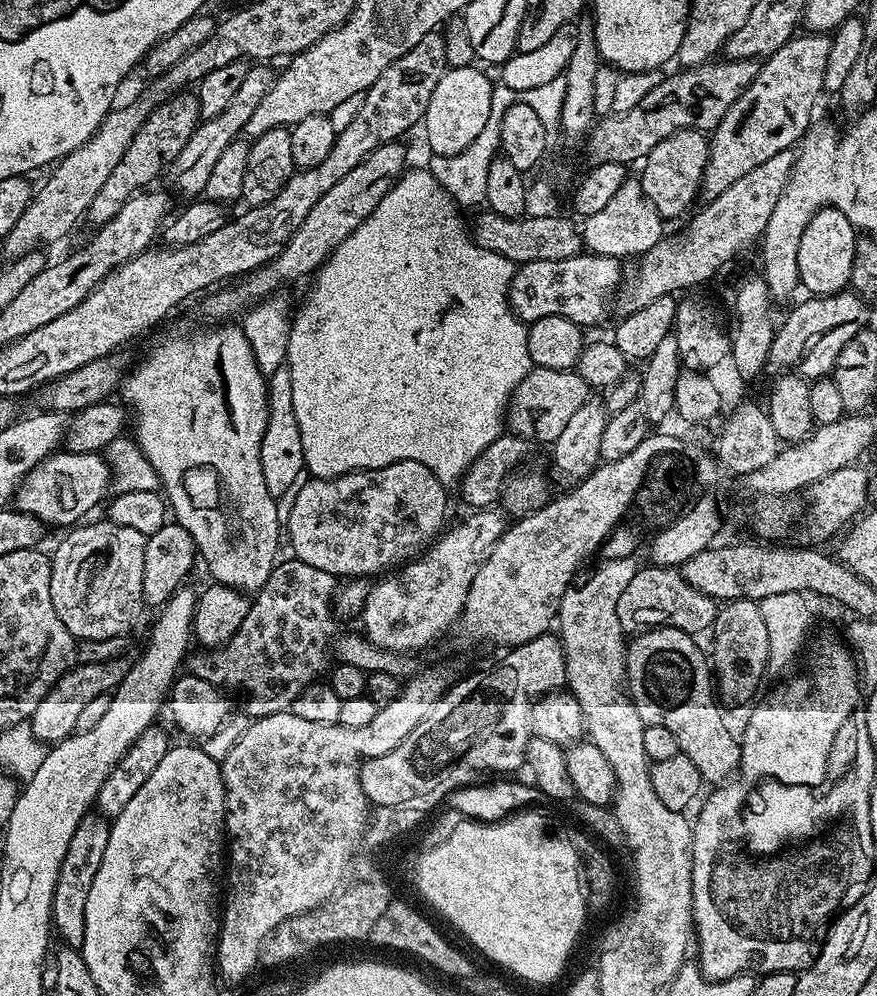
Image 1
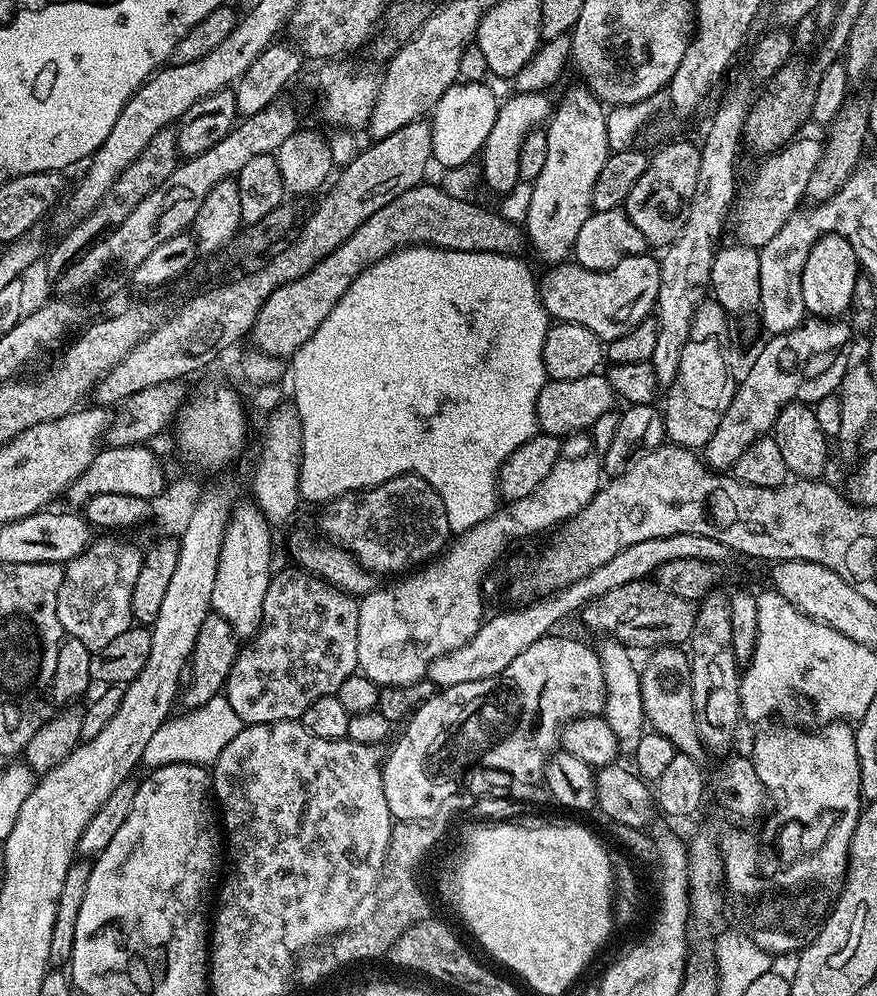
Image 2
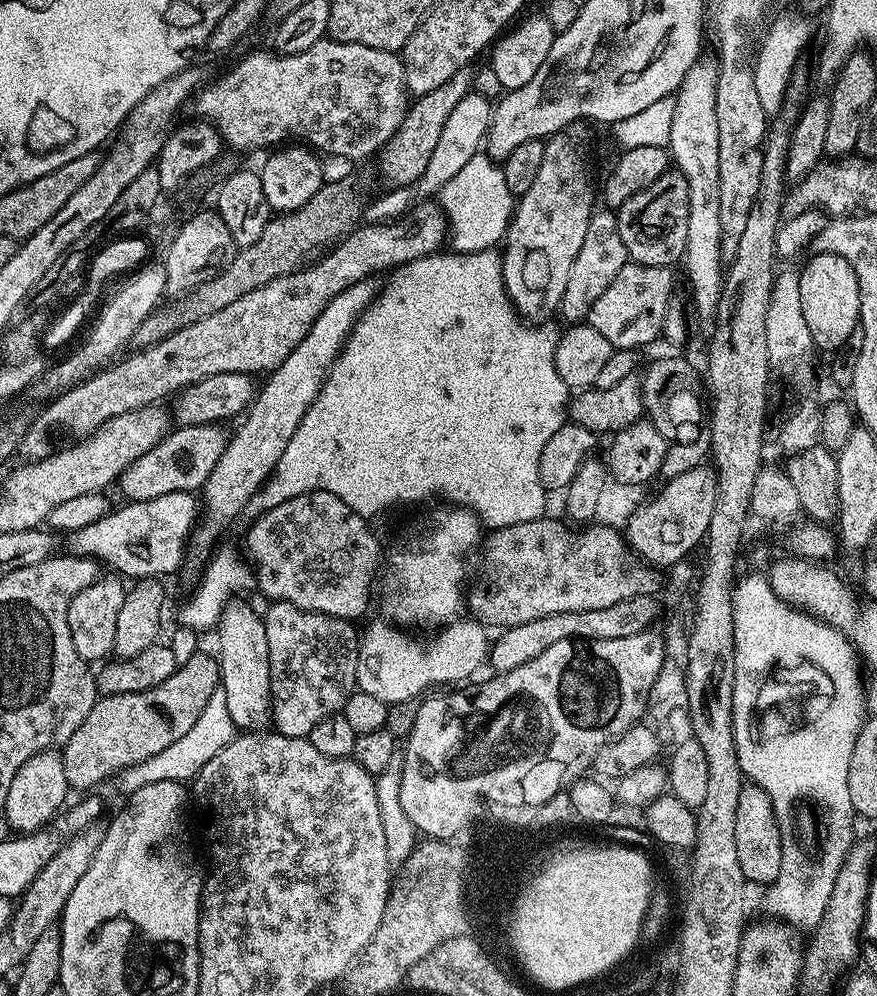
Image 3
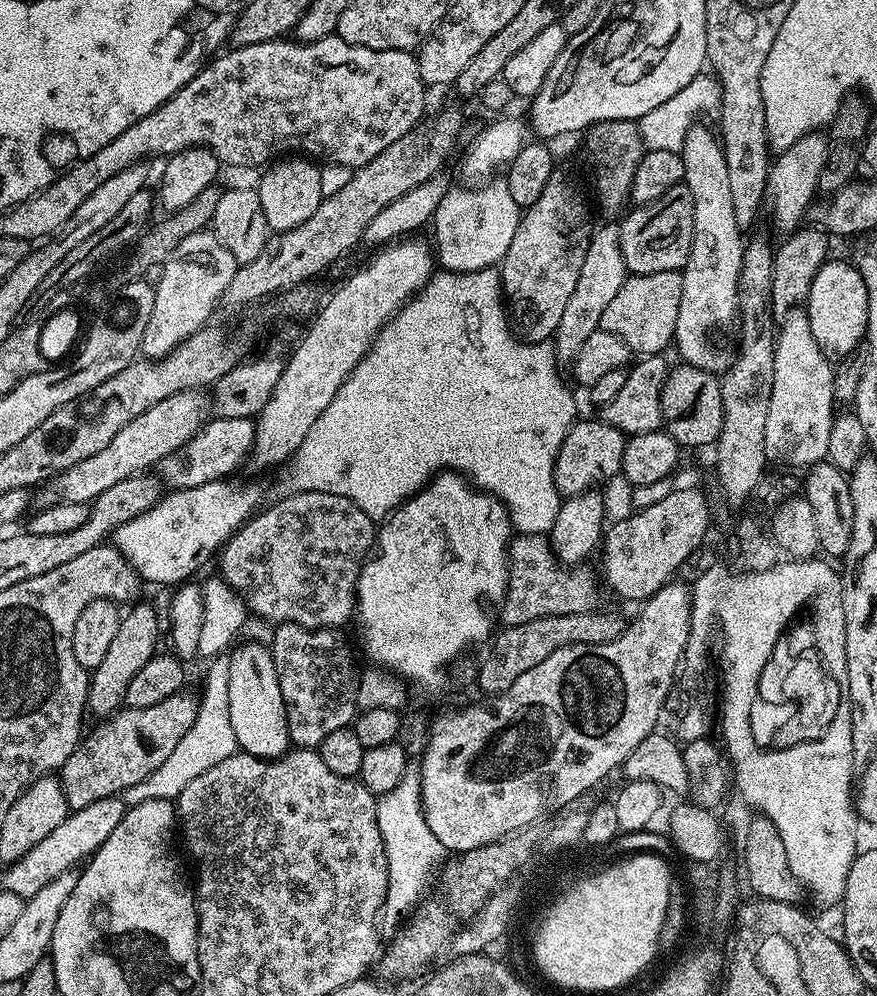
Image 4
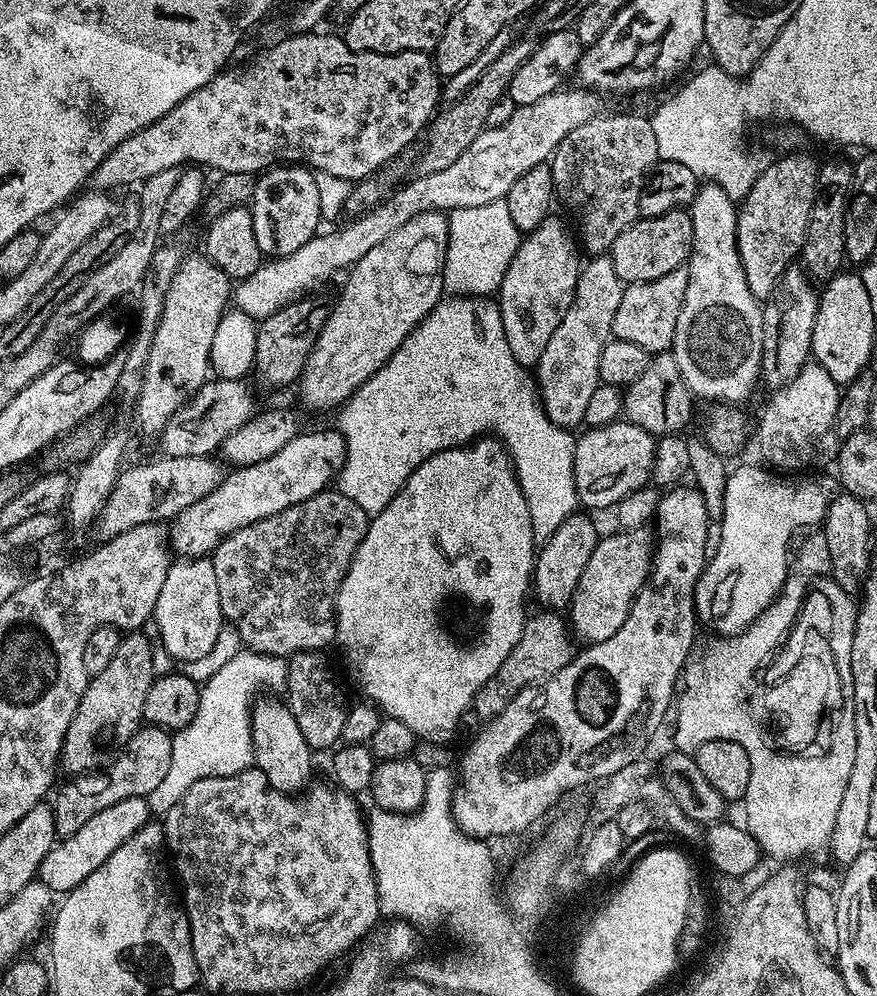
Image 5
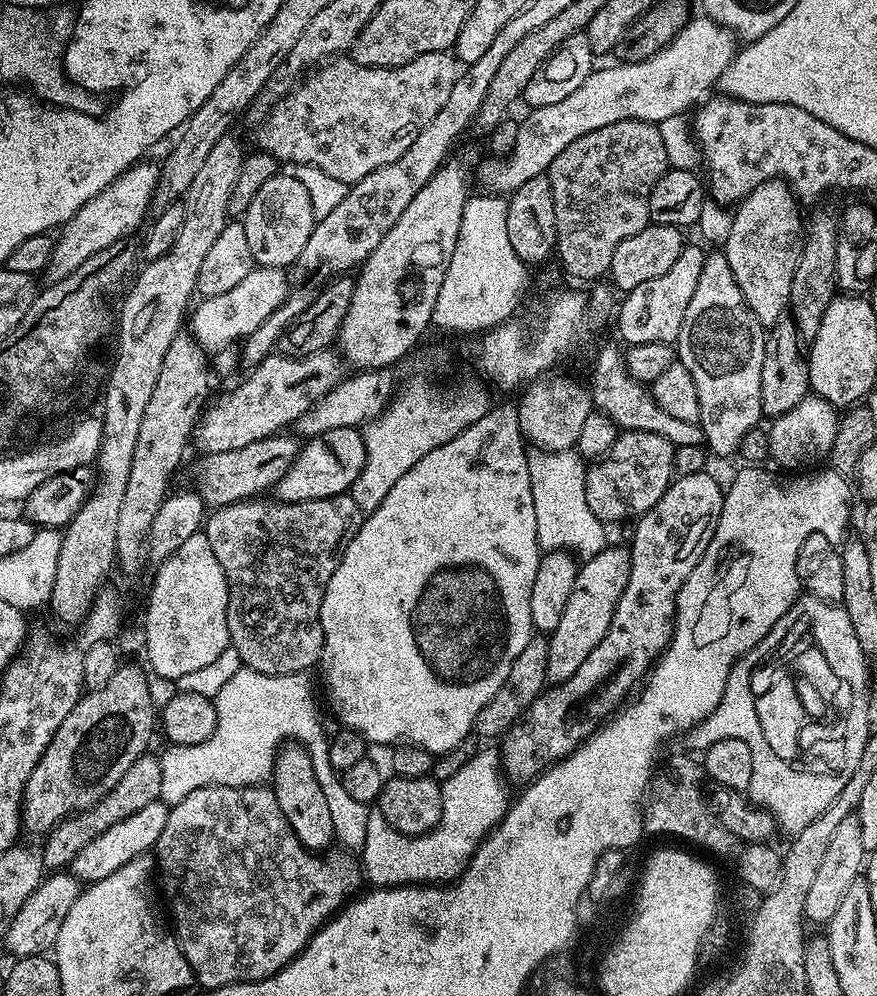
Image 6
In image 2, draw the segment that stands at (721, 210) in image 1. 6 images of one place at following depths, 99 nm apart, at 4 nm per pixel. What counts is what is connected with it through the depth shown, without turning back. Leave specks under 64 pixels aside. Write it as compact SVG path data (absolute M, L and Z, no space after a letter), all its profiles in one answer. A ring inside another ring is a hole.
M793 138L780 149L763 157L760 169L752 176L748 185L741 187L738 199L734 204L734 216L736 212L736 236L735 239L742 244L759 250L786 226L786 222L801 207L800 202L807 194L807 183L810 176L818 166L821 141L800 140ZM800 204L800 205L799 205Z

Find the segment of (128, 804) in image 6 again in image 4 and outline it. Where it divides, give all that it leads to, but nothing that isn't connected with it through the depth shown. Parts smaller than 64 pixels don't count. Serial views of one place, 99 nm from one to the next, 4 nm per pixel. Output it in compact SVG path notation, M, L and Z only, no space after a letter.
M181 690L166 698L166 702L158 702L158 706L121 707L115 716L101 723L101 728L89 731L58 772L69 809L77 812L82 806L90 806L90 802L98 802L98 798L120 796L130 786L150 778L174 754L174 746L186 738L186 730L194 726L199 709L199 699L188 690Z

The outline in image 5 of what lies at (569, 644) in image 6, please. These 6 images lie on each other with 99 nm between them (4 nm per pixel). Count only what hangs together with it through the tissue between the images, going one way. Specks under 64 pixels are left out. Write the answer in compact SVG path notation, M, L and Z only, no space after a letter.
M647 527L628 531L613 530L609 536L601 535L594 546L594 554L590 554L590 562L586 562L586 570L582 570L582 578L578 582L576 592L572 596L570 613L570 632L577 641L584 640L585 645L606 642L606 638L614 638L618 630L622 630L622 622L626 622L632 601L644 589L648 574L652 570L650 549L654 544L654 536Z

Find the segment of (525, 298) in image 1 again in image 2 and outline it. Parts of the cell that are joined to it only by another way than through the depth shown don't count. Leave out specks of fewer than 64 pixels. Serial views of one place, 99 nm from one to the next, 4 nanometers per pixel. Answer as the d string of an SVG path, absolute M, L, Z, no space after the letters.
M654 255L627 256L605 272L586 270L575 262L549 267L539 281L540 300L553 321L586 326L602 342L630 334L634 326L653 315L658 298L660 262Z

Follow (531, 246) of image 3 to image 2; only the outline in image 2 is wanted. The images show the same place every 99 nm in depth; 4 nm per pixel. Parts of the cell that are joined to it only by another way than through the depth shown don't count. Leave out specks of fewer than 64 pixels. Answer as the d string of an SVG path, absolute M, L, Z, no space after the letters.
M580 86L580 88L568 89L564 97L561 98L560 104L555 105L554 111L546 124L546 163L542 166L542 174L538 174L538 178L531 181L530 188L532 193L528 196L528 224L526 223L526 240L532 248L545 260L545 265L555 266L557 264L565 263L573 255L576 247L576 239L578 238L578 230L582 230L582 225L586 223L586 218L590 218L593 214L592 199L594 198L594 184L598 182L598 174L602 174L602 166L606 166L610 149L608 147L608 139L606 138L606 122L608 121L608 112L604 101L595 96L587 86Z

